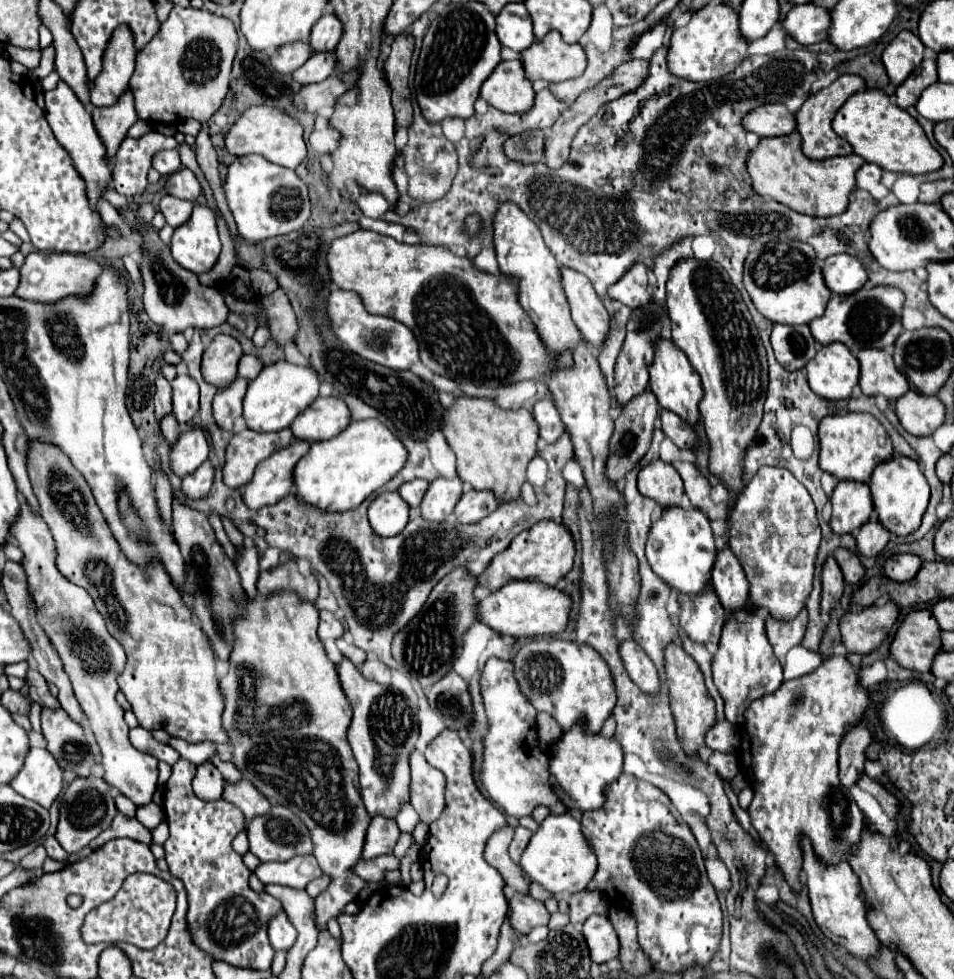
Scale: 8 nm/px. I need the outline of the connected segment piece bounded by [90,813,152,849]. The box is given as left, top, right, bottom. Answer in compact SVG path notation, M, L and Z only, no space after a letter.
M118 813L118 815L114 817L112 825L110 825L106 831L102 831L102 833L90 843L90 847L92 847L92 849L98 849L98 847L102 847L106 841L116 839L116 837L128 837L128 839L134 839L134 841L142 841L142 843L146 843L146 845L150 845L150 841L152 841L150 831L144 829L144 827L138 823L136 817L126 819L122 813Z

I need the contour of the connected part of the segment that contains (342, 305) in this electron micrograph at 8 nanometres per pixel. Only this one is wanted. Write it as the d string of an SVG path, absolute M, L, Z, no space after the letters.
M332 289L326 299L326 313L338 341L342 341L350 351L356 351L356 355L390 369L410 369L418 361L418 343L412 331L396 319L368 313L356 293Z

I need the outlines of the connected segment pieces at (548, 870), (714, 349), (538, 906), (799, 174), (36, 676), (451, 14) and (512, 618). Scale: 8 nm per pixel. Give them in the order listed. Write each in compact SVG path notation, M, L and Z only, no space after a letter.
M572 813L548 815L540 829L532 835L526 851L522 853L520 867L530 877L530 881L542 885L554 895L568 895L584 891L596 873L596 855L588 847L580 831L580 821Z
M682 259L682 263L678 263L674 271L670 271L666 291L668 291L668 301L666 301L668 315L672 321L672 341L680 351L686 353L690 365L702 379L704 399L700 401L700 413L704 419L704 429L710 445L708 465L710 465L710 473L718 477L728 489L728 513L730 513L734 509L738 495L744 489L742 459L746 457L746 447L750 447L750 443L754 441L754 435L762 419L762 405L768 391L766 349L760 341L752 315L746 303L742 301L740 291L732 285L726 271L718 267L718 263L714 263L712 259L708 261Z
M516 893L510 899L510 907L512 907L512 915L510 915L512 927L518 929L524 935L528 935L532 931L532 927L548 925L550 913L546 911L542 901L536 901L536 899L528 897L528 895Z
M794 131L786 137L764 137L764 139L760 139L756 149L752 149L748 155L748 173L752 177L752 189L758 195L772 199L772 201L778 201L778 203L782 203L782 205L786 205L798 213L804 213L804 215L832 217L832 215L840 215L846 211L848 197L854 189L854 175L862 163L864 163L864 159L854 155L854 153L846 155L846 157L830 157L830 159L822 159L822 161L808 159L806 155L802 155L800 135Z
M28 669L28 673L26 673L26 683L28 683L28 687L30 687L30 697L32 697L38 705L42 705L42 707L60 707L58 699L50 695L46 679L44 679L38 671Z
M476 1L446 5L446 9L432 19L422 43L414 79L416 99L426 121L442 123L452 117L468 119L474 115L474 101L480 97L480 87L500 63L500 43L494 27L494 15Z
M506 583L490 597L478 603L478 619L490 625L492 629L500 631L502 635L510 637L544 637L544 635L558 635L566 629L570 621L572 599L568 593L560 591L558 587L546 587L544 583Z

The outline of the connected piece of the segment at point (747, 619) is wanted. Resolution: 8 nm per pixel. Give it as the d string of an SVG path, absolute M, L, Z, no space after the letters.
M738 613L726 621L718 651L712 661L712 673L714 685L718 687L718 693L724 699L726 719L736 727L744 725L744 713L752 701L760 699L762 695L774 693L782 685L782 665L774 657L774 651L766 639L764 619L758 613Z

